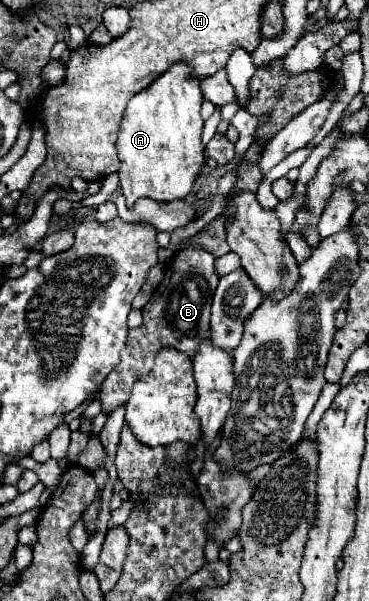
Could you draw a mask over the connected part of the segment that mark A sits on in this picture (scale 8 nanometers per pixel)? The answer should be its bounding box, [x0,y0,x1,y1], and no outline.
[116,63,206,207]

